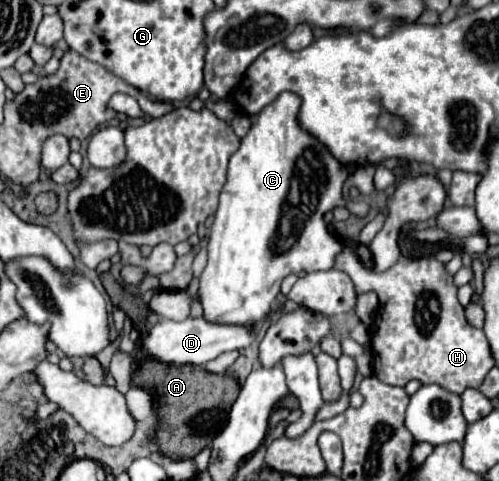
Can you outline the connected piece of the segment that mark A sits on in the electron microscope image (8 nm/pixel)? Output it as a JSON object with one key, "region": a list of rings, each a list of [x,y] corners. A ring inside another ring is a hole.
{"region":[[[150,358],[138,362],[138,368],[132,372],[132,384],[140,388],[150,388],[154,392],[158,416],[154,442],[158,450],[172,460],[194,458],[200,450],[204,450],[212,442],[210,436],[196,436],[188,428],[192,416],[196,416],[206,408],[218,408],[224,404],[230,406],[238,396],[238,382],[230,376],[210,374],[196,366],[162,366],[162,362],[154,362]]]}

